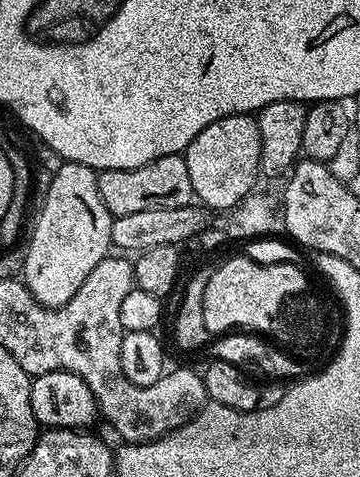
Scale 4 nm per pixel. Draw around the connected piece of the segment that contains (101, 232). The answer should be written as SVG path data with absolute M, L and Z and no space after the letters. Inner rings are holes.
M68 160L60 165L41 202L33 234L31 230L28 235L29 247L23 267L25 287L41 306L50 308L67 304L113 246L111 224L114 217L103 204L103 196L99 196L98 171Z

